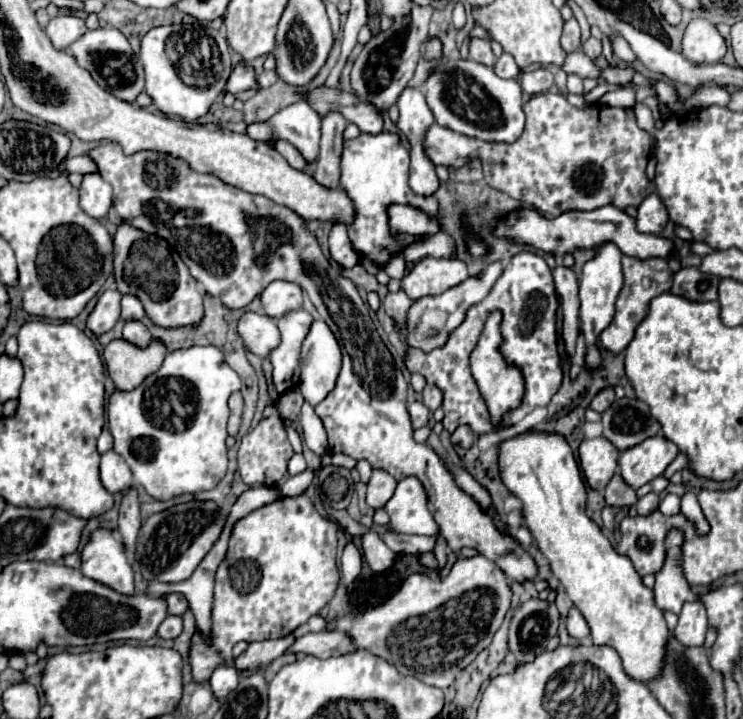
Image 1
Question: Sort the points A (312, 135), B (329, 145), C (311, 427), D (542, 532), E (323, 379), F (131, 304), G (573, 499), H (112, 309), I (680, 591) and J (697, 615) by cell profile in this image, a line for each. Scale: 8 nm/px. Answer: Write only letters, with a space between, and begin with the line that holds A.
A
B
C
D G
E
F
H
I
J

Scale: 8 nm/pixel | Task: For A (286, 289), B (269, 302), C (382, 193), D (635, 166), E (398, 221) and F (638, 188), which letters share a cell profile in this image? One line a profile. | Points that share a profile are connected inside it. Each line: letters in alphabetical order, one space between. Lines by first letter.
A B
C
D F
E

